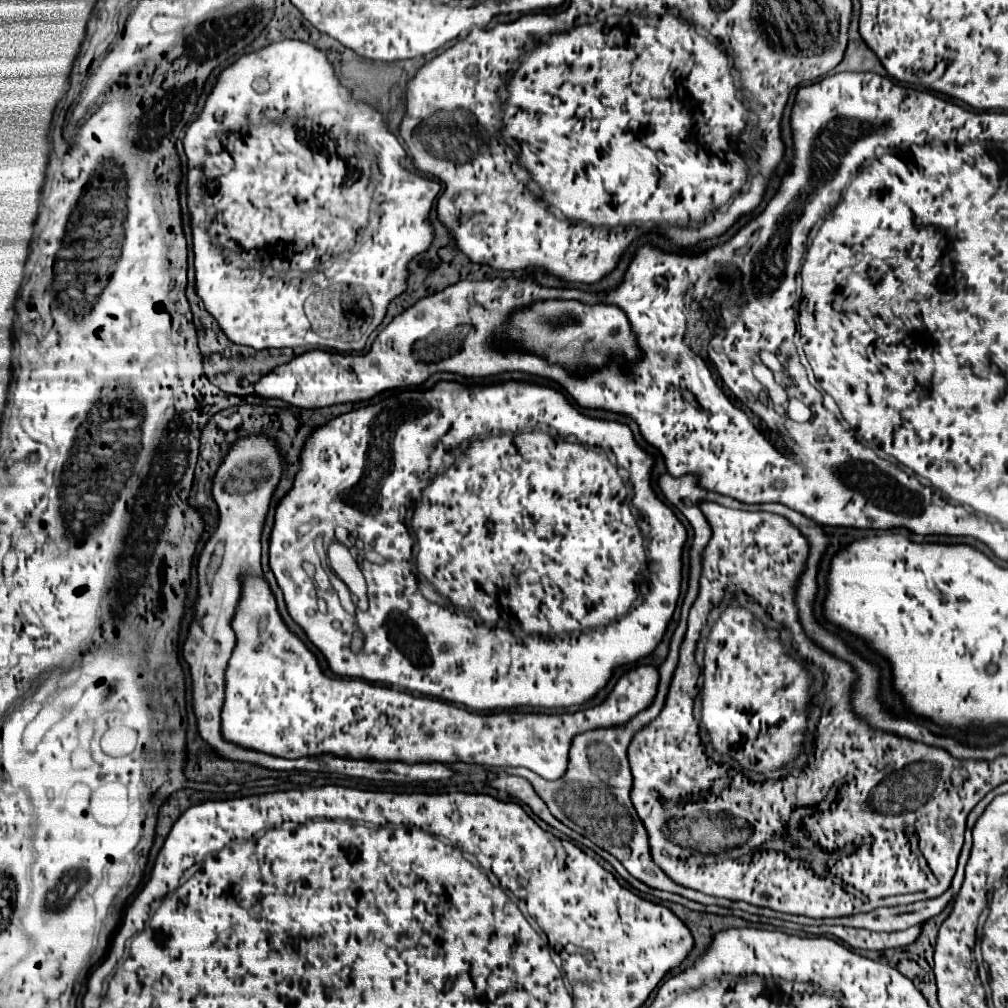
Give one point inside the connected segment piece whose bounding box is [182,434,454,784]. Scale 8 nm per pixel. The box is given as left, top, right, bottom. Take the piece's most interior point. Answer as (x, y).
(243, 487)

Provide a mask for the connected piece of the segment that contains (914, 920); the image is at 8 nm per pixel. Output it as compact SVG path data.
M958 868L956 876L954 876L954 880L952 880L952 884L950 884L950 888L948 888L948 890L946 890L942 896L938 896L938 898L932 898L932 900L922 900L910 905L881 907L870 912L852 914L852 916L837 918L814 919L803 915L784 914L781 912L776 912L774 917L802 925L842 925L852 926L852 928L866 928L866 930L874 930L874 932L898 932L898 930L906 930L906 928L910 928L910 926L916 926L916 924L924 924L924 922L926 922L926 920L930 920L932 916L940 914L940 912L944 910L944 906L946 906L946 904L948 904L948 902L950 902L950 900L952 900L956 894L958 894L958 890L960 890L962 882L964 882L964 870L962 870L962 868Z

